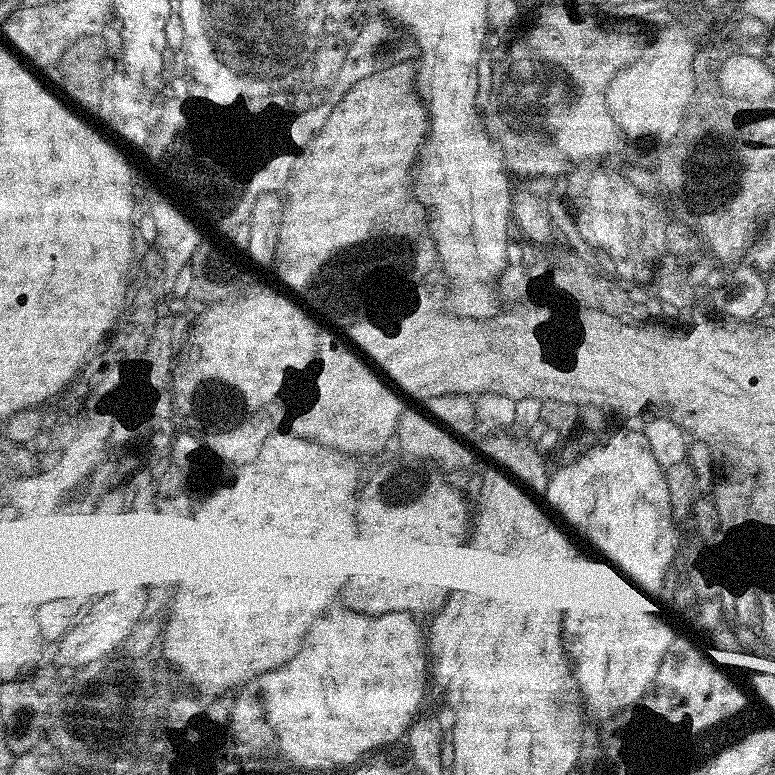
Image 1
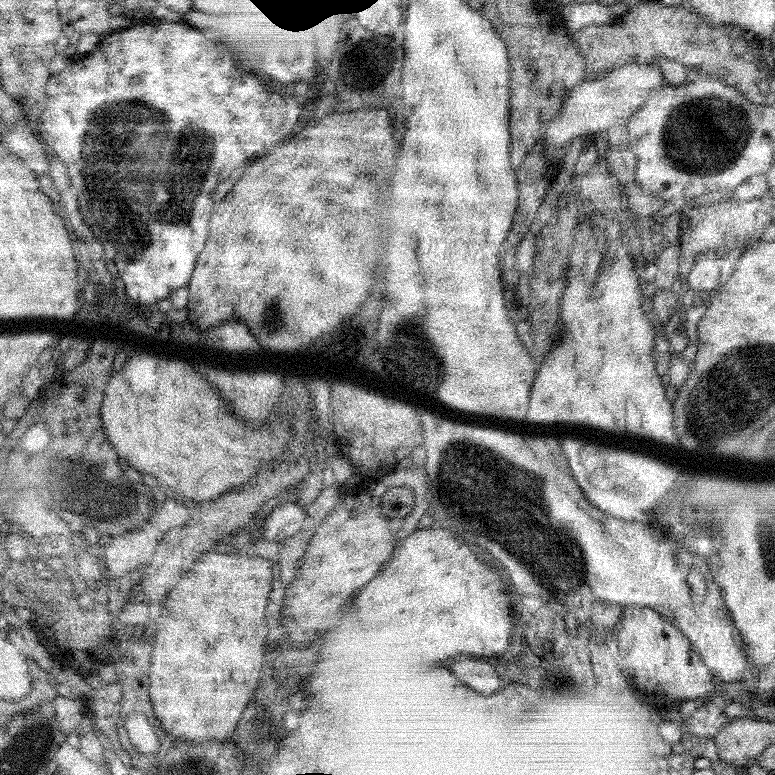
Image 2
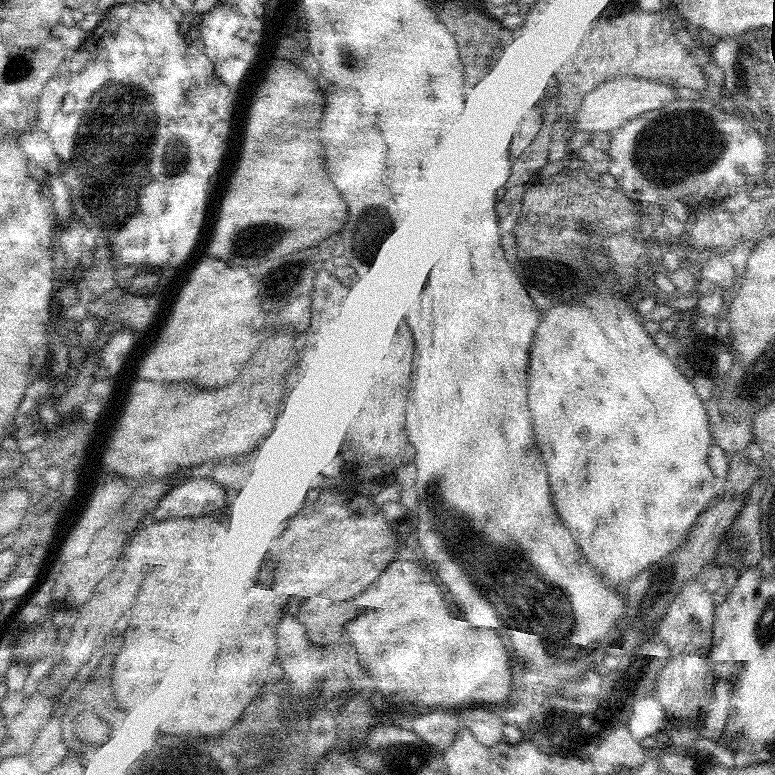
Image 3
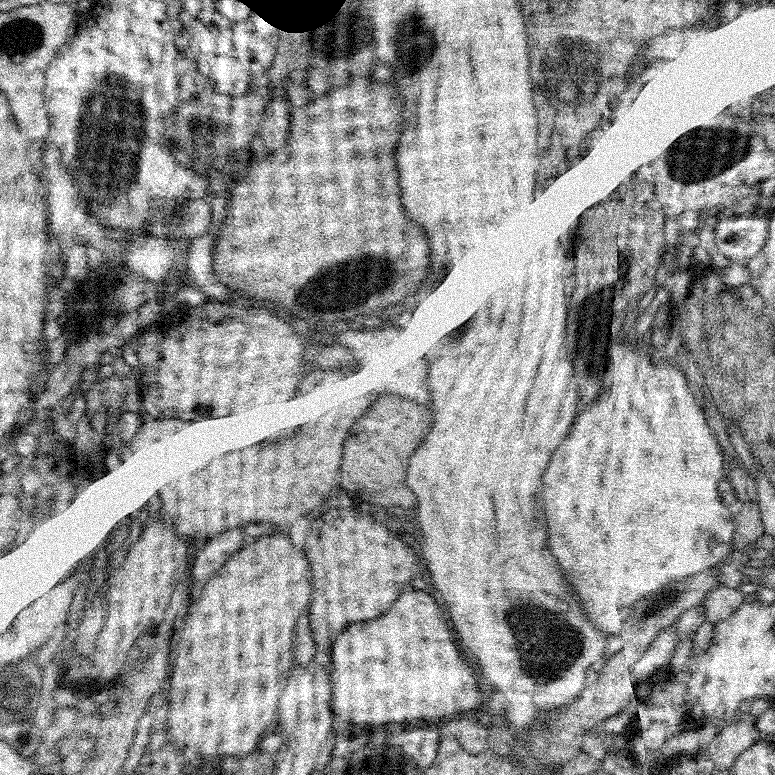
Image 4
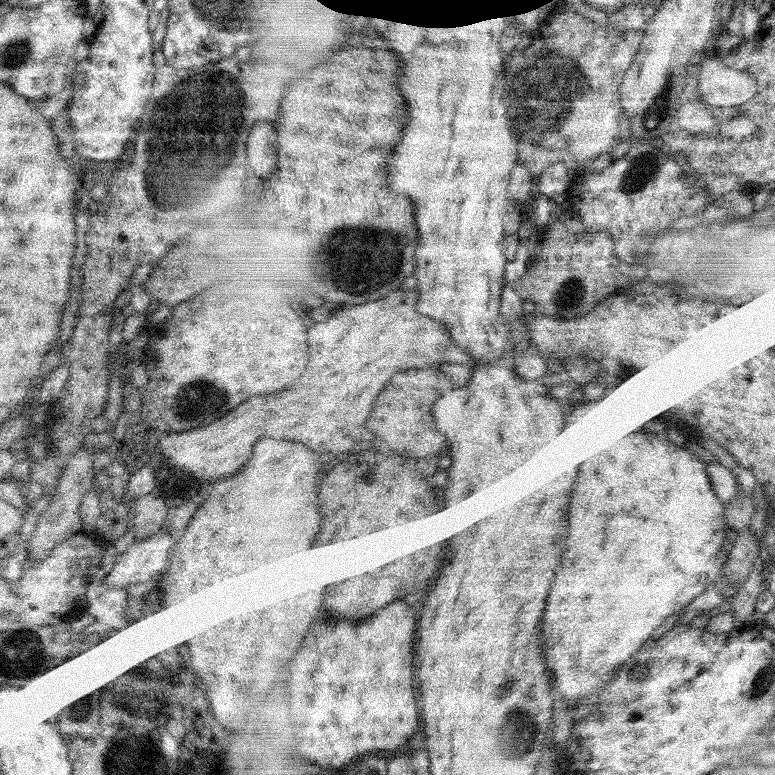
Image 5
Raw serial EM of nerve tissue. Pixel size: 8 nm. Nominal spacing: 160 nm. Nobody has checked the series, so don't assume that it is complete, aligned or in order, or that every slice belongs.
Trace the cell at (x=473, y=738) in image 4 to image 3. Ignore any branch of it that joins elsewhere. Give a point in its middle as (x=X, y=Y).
(x=487, y=727)

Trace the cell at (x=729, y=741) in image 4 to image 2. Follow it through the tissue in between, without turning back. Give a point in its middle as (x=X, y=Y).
(x=743, y=739)

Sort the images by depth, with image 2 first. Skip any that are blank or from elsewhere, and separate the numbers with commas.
2, 3, 4, 5, 1

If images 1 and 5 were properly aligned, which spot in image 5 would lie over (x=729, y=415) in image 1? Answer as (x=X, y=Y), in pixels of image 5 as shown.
(x=774, y=461)

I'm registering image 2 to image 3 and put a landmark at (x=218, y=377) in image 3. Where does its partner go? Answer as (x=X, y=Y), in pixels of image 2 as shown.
(x=266, y=395)

